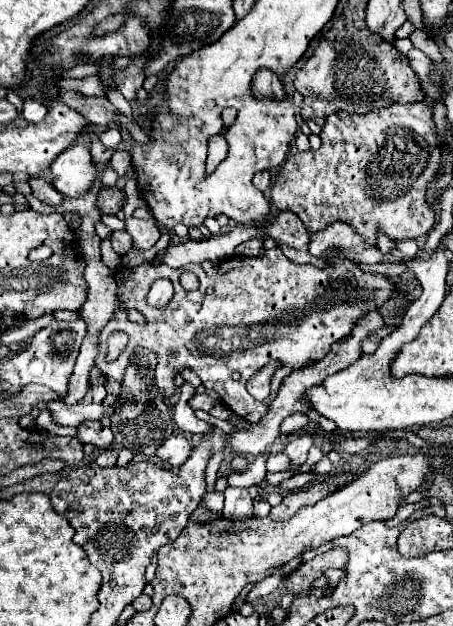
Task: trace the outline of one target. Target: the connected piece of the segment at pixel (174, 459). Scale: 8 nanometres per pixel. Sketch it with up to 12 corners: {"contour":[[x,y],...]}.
{"contour":[[183,434],[171,436],[157,448],[157,458],[173,468],[191,454]]}

